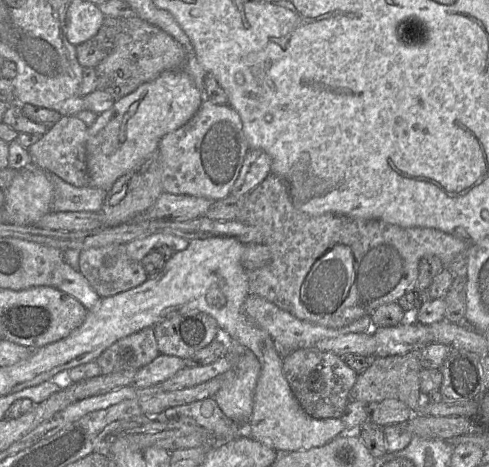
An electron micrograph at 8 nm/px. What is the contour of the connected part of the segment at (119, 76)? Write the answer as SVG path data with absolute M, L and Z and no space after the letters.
M139 17L120 18L120 20L121 30L116 37L113 50L95 67L98 90L105 91L112 95L115 100L119 100L135 91L143 83L154 80L164 71L184 69L186 52L183 46L171 35Z

